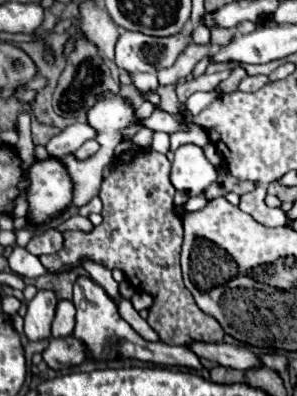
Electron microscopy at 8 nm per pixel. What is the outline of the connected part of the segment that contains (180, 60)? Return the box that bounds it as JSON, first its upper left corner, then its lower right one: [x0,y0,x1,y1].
[157,43,211,85]

